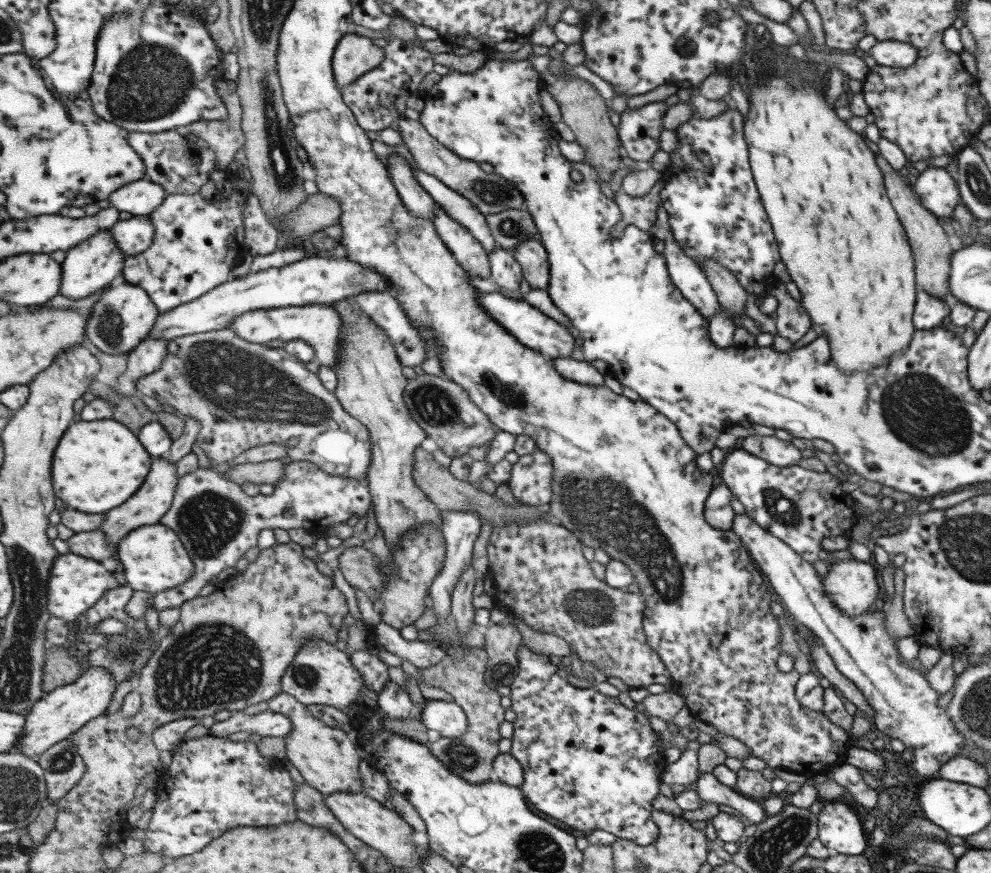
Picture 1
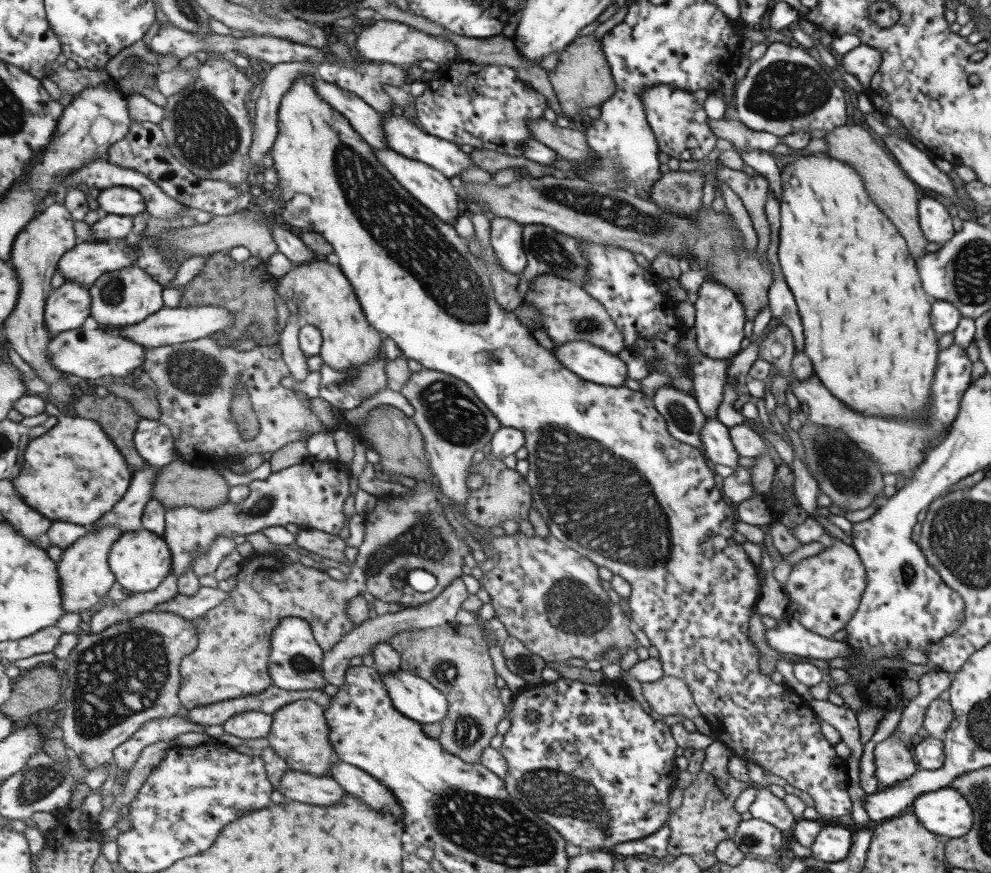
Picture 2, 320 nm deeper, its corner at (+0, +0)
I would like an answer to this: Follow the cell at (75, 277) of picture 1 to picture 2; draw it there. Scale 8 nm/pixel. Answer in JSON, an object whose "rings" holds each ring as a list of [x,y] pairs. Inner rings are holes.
{"rings":[[[67,280],[59,288],[53,289],[46,304],[46,327],[53,335],[79,328],[89,316],[92,316],[92,296],[89,288],[80,282]]]}

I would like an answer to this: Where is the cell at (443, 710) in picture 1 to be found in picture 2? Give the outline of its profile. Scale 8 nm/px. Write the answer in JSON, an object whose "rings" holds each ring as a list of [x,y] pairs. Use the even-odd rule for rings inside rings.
{"rings":[[[403,669],[381,676],[399,712],[422,724],[441,723],[447,716],[447,695],[421,676]]]}

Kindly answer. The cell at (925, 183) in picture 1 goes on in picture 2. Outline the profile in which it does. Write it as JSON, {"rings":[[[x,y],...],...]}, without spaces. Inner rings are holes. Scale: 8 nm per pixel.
{"rings":[[[923,197],[918,201],[916,211],[918,227],[928,242],[942,245],[951,238],[954,233],[951,217],[943,204],[933,198]]]}

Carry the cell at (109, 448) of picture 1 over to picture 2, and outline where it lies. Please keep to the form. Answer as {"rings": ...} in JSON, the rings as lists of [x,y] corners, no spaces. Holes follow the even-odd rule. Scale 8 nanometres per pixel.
{"rings":[[[51,403],[45,404],[45,413],[55,417],[57,422],[40,437],[31,438],[22,460],[22,470],[13,476],[13,484],[22,499],[35,510],[43,512],[53,521],[67,521],[73,524],[97,523],[113,510],[113,506],[123,500],[129,490],[133,473],[129,472],[127,461],[114,440],[106,433],[99,421],[85,417],[67,416]]]}

